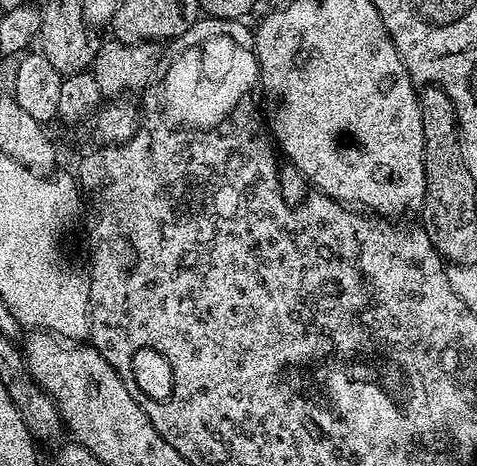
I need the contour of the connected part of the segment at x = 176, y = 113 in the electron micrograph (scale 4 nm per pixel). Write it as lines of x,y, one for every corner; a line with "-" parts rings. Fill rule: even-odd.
214,36
184,51
164,76
164,112
184,130
217,128
237,111
240,99
257,87
260,67
255,51
228,36

